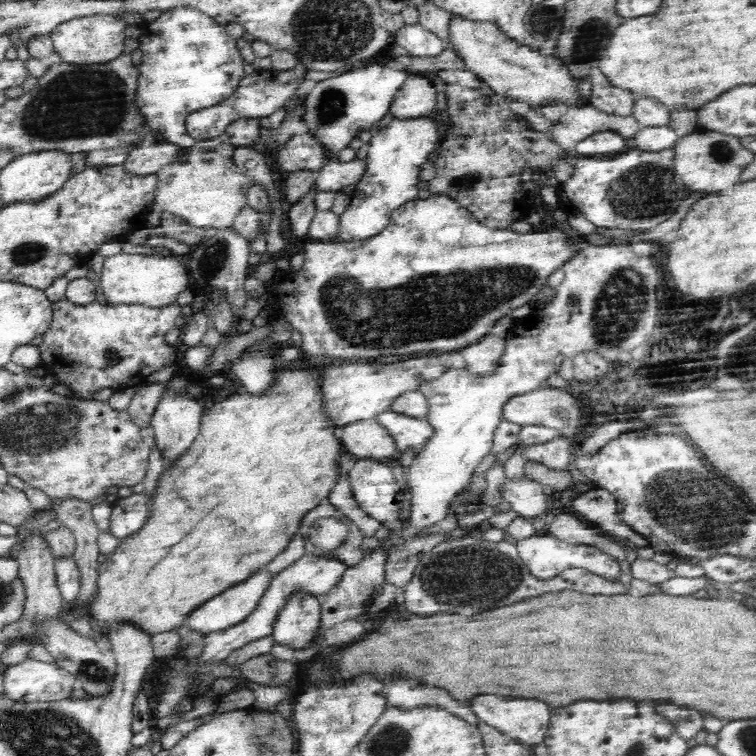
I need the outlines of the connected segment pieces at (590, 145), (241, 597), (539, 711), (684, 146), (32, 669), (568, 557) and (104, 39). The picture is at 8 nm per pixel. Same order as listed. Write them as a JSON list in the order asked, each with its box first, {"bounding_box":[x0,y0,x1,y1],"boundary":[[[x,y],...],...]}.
[{"bounding_box":[576,129,624,155],"boundary":[[[602,129],[584,137],[576,146],[576,155],[613,155],[624,151],[624,135],[616,129]]]},{"bounding_box":[188,569,270,634],"boundary":[[[264,569],[254,573],[249,580],[215,597],[190,616],[188,627],[207,634],[227,630],[243,624],[258,608],[264,596],[270,574]]]},{"bounding_box":[470,696,552,748],"boundary":[[[480,696],[470,706],[483,724],[497,728],[514,741],[529,745],[531,748],[544,742],[546,732],[550,728],[550,720],[552,720],[552,709],[546,702],[540,702],[540,700],[512,700],[512,698],[498,698],[498,696]]]},{"bounding_box":[672,129,755,191],"boundary":[[[698,129],[686,133],[675,140],[672,153],[674,153],[674,174],[680,174],[684,184],[693,191],[729,189],[738,183],[742,170],[753,161],[755,156],[750,150],[740,145],[739,138],[726,133],[706,129]]]},{"bounding_box":[1,658,73,703],"boundary":[[[30,658],[1,669],[7,700],[14,703],[40,703],[70,698],[73,674],[56,664]]]},{"bounding_box":[516,533,622,584],"boundary":[[[543,533],[534,536],[530,540],[516,542],[517,551],[522,557],[524,564],[531,569],[532,575],[540,580],[554,578],[568,568],[582,568],[587,572],[602,577],[606,581],[614,584],[622,583],[622,566],[617,562],[616,557],[606,553],[604,549],[594,545],[594,543],[569,543],[558,540],[556,537]]]},{"bounding_box":[51,13,126,66],"boundary":[[[90,13],[89,15],[70,17],[51,30],[53,52],[56,61],[86,66],[104,64],[123,52],[126,44],[126,25],[114,13]]]}]

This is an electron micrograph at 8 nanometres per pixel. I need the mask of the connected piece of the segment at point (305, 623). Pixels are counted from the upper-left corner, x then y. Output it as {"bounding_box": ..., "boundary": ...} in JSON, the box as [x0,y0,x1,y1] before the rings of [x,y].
{"bounding_box":[272,588,320,648],"boundary":[[[298,588],[290,592],[275,614],[272,640],[275,643],[304,648],[318,628],[320,597]]]}

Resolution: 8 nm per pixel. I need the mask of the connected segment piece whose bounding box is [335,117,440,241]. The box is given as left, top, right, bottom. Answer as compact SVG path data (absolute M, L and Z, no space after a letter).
M425 117L406 121L394 119L384 130L373 131L373 137L369 142L370 148L364 158L362 174L355 184L355 190L350 194L351 199L347 202L346 208L338 216L338 228L335 230L336 241L351 241L374 236L374 233L380 232L388 225L397 208L418 198L421 166L428 161L429 154L436 151L440 144L438 128L434 118Z

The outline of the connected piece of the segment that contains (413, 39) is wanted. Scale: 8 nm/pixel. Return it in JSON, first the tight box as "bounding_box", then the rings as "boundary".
{"bounding_box":[393,24,451,58],"boundary":[[[420,24],[400,28],[394,33],[393,42],[406,48],[410,55],[422,58],[438,58],[451,45],[450,39],[443,39]]]}

